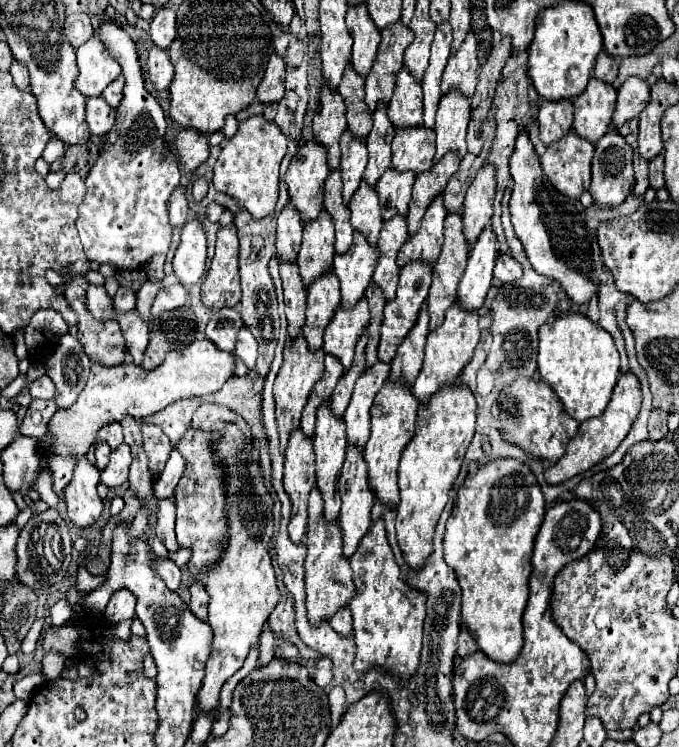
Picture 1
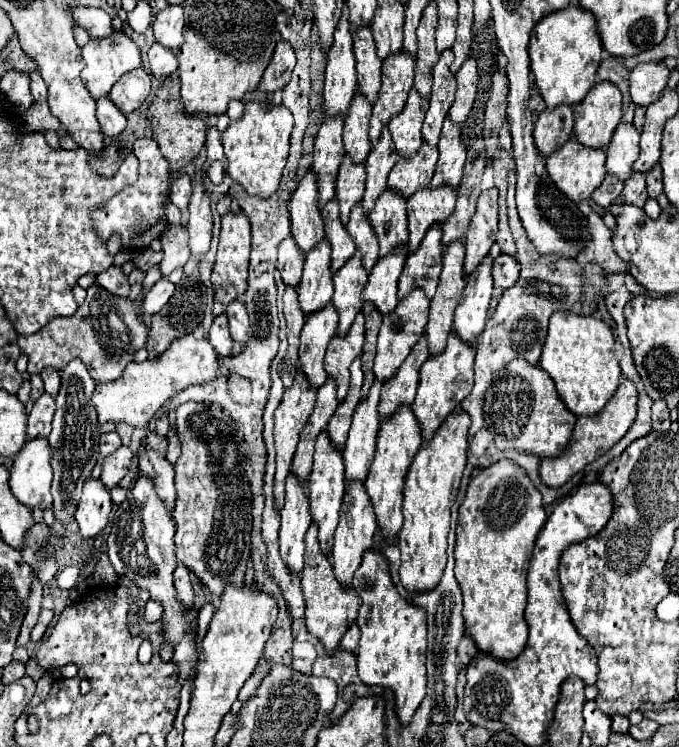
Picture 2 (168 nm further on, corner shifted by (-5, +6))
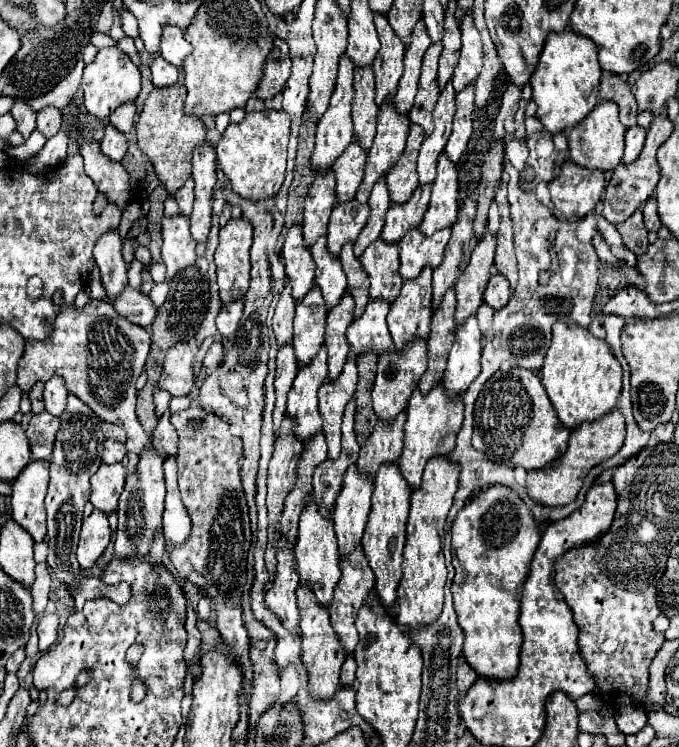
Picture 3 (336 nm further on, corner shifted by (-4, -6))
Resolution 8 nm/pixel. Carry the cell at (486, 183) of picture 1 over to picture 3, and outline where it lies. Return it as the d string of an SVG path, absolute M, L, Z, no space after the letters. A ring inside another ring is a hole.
M487 230L479 240L475 250L471 252L471 262L461 272L457 284L455 284L455 294L457 294L457 312L455 320L457 324L463 324L463 320L471 314L477 312L479 304L483 302L483 292L489 282L489 270L493 266L493 256L495 256L495 244L497 238Z

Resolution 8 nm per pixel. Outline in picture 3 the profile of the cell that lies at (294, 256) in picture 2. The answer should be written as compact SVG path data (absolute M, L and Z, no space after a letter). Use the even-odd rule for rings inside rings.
M287 278L281 298L279 298L279 304L273 314L273 332L277 336L279 346L287 344L293 338L293 318L295 318L295 298L291 294L291 284Z

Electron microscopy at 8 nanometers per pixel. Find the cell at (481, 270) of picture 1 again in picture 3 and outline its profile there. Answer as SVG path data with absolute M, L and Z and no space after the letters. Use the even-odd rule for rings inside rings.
M471 314L461 326L457 326L443 376L443 384L449 394L463 394L481 372L481 336L477 314Z

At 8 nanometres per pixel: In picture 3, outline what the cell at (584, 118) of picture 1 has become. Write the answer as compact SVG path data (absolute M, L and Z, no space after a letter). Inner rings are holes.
M599 102L585 120L581 120L575 128L571 128L567 140L569 140L569 150L571 150L571 160L577 162L583 168L591 170L615 170L615 166L621 162L623 156L623 136L625 136L625 126L619 122L617 116L617 104L613 102Z

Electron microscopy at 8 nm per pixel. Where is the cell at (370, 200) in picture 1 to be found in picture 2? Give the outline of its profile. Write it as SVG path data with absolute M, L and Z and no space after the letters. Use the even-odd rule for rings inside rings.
M360 204L350 212L350 222L348 222L346 230L352 236L356 250L362 254L362 266L370 272L378 260L378 240L376 240L374 230L370 228L370 220L364 216Z

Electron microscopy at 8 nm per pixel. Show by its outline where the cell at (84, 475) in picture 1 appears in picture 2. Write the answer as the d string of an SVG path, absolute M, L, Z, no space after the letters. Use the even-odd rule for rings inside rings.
M86 480L82 500L76 510L76 522L80 526L82 538L98 536L108 524L110 510L112 510L112 500L104 484L100 480Z

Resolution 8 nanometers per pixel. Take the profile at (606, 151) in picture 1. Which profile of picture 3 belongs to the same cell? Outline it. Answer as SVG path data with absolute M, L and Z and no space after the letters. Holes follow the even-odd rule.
M633 126L633 128L627 130L627 134L625 134L625 154L623 154L621 164L629 166L629 164L633 164L637 160L639 152L643 148L643 142L645 142L645 134L647 132L641 126Z

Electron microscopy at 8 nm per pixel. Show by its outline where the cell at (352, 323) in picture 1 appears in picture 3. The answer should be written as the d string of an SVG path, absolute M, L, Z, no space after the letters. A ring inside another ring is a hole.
M349 356L343 372L335 380L327 378L325 384L319 388L319 412L323 418L323 432L329 446L329 458L337 458L341 452L343 410L349 398L353 398L355 386L357 386L357 360L355 356Z

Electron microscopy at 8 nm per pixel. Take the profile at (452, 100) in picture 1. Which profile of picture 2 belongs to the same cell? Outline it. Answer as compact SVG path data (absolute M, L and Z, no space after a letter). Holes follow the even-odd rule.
M446 118L438 142L438 164L434 170L434 178L430 182L430 188L438 186L450 186L458 188L462 180L462 168L466 164L466 148L460 142L460 126L452 124L450 118Z

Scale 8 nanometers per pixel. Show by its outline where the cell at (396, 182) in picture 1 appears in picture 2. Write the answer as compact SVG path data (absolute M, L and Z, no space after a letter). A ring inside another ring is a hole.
M386 190L376 208L370 214L370 224L378 236L380 258L390 252L390 248L398 248L398 244L408 244L408 218L406 218L406 200L398 194Z

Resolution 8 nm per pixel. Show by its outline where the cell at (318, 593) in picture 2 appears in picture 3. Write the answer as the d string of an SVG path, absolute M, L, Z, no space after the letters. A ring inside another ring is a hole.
M309 582L299 584L297 588L297 604L299 604L299 628L301 628L301 640L303 640L303 664L309 670L309 690L315 698L331 698L339 688L339 670L345 662L345 648L335 634L331 620L329 620L329 608L321 606L319 600L313 594L313 588Z

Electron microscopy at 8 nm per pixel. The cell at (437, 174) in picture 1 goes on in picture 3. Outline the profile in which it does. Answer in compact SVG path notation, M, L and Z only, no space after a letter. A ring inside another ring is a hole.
M419 226L411 228L399 244L401 252L401 276L403 280L417 278L423 266L437 266L443 260L443 250L449 242L451 228L437 230L433 236L425 236Z

